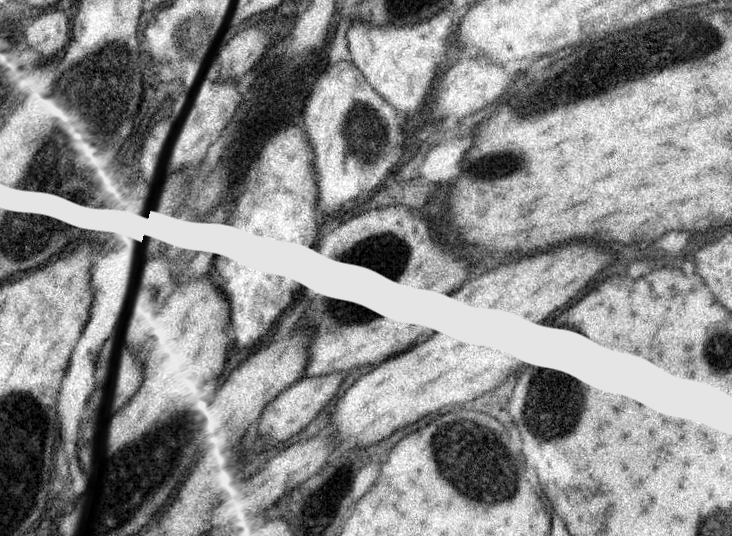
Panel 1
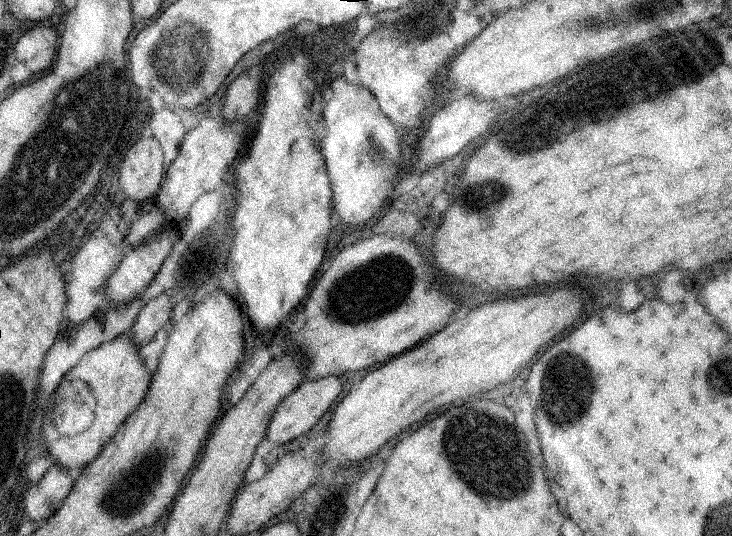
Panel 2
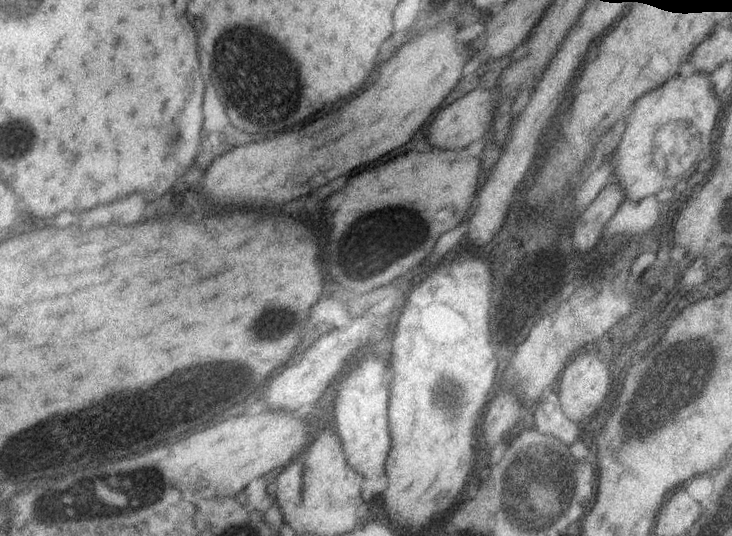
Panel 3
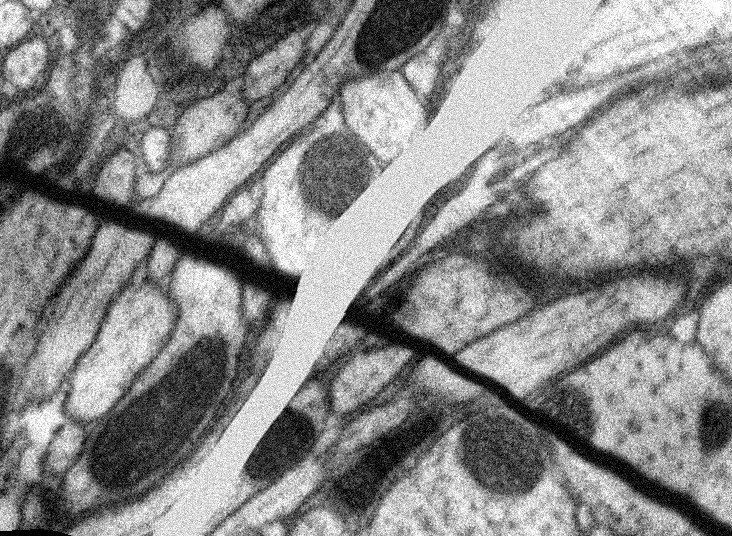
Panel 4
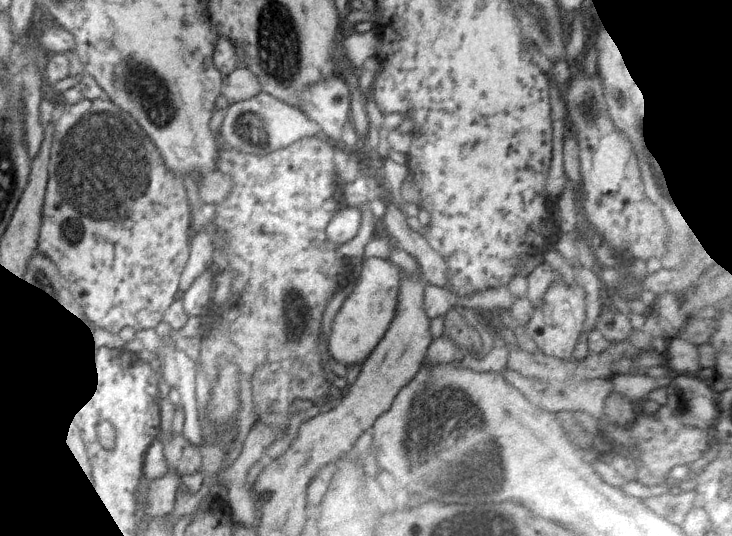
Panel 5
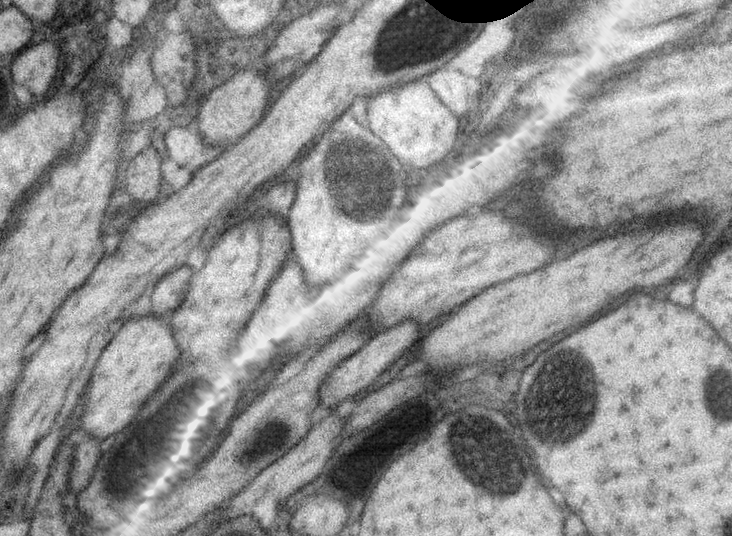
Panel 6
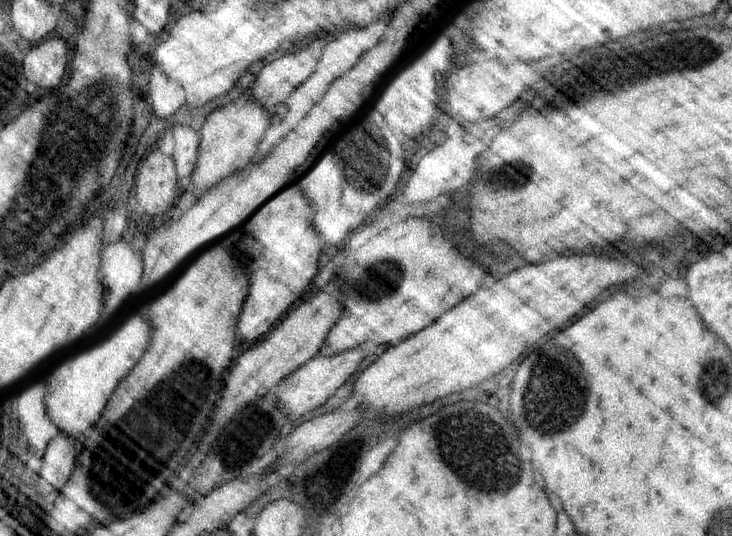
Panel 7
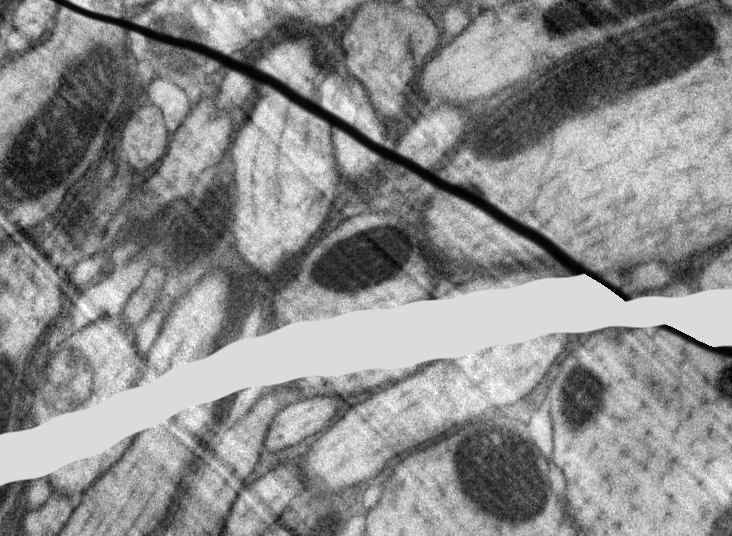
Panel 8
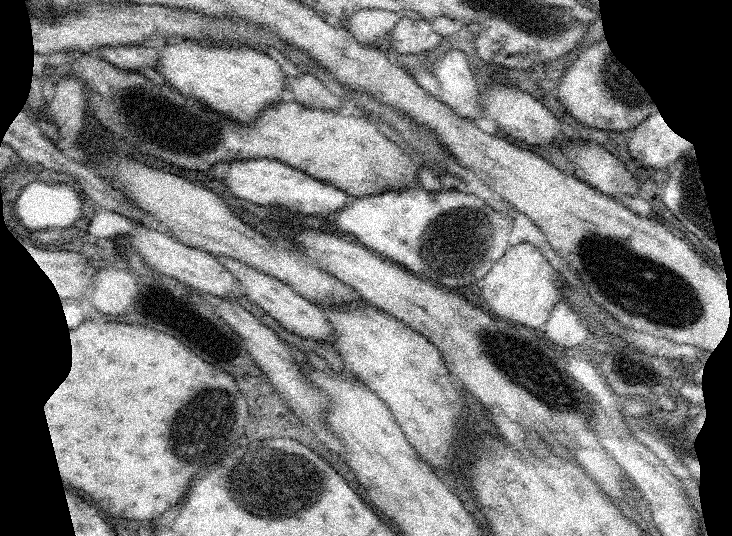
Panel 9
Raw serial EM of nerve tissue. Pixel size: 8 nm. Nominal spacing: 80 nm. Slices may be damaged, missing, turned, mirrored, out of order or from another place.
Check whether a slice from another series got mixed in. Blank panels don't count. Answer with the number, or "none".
5

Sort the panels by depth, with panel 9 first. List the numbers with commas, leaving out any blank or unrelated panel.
9, 6, 4, 7, 1, 2, 8, 3

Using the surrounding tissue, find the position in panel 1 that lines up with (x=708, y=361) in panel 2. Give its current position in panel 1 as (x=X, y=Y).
(x=708, y=332)

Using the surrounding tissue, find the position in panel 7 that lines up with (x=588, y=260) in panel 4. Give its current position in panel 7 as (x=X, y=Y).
(x=571, y=223)

